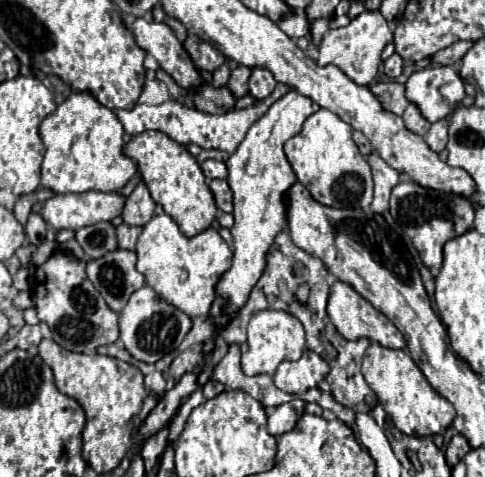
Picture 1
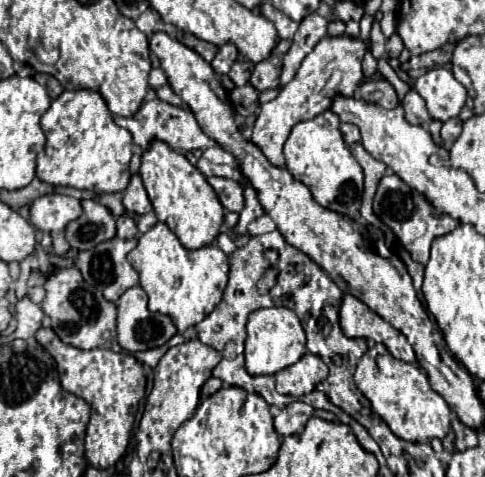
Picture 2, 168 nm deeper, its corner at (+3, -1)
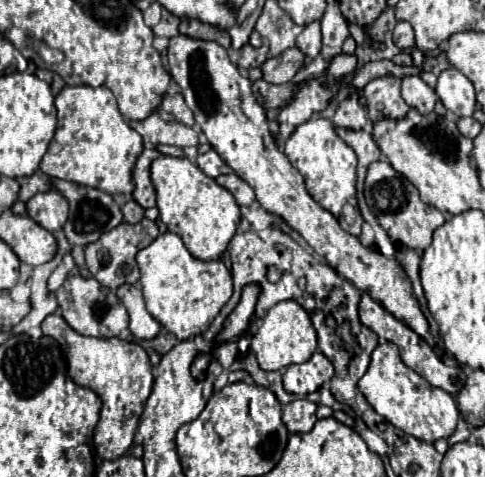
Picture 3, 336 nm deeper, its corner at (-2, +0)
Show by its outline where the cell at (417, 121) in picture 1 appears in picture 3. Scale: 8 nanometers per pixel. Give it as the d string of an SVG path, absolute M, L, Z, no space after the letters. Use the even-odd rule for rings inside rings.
M410 75L402 79L402 99L420 113L430 113L436 103L436 93L418 75Z

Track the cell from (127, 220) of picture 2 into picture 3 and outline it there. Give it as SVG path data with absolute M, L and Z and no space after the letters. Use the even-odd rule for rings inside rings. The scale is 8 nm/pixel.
M128 199L122 205L122 215L124 215L126 223L138 223L140 219L144 219L144 209L134 199Z

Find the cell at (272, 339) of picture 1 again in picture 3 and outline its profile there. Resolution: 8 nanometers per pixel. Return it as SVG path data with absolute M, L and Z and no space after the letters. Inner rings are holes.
M280 301L278 305L274 305L258 323L250 343L250 351L256 355L264 371L278 371L292 363L304 363L312 357L316 347L316 329L312 327L310 315L296 301Z

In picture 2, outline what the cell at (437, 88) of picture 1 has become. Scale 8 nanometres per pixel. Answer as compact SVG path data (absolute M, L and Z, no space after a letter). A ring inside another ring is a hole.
M447 68L427 70L415 80L413 90L425 100L431 118L439 122L455 118L467 98L465 86L459 84L453 72Z

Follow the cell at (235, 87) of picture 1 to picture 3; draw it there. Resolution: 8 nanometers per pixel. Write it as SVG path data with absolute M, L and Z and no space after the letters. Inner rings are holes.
M266 41L264 45L260 47L252 47L250 43L242 45L242 49L236 53L236 63L242 67L242 69L254 69L254 67L260 67L268 57L268 49L266 49Z

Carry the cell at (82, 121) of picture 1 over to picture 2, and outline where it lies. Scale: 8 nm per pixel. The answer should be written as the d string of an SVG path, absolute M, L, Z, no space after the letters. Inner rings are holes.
M93 90L63 92L53 100L51 108L41 116L41 128L47 136L45 150L37 156L37 178L53 186L71 186L77 190L93 190L97 194L121 192L127 188L131 134L113 122L105 100Z

